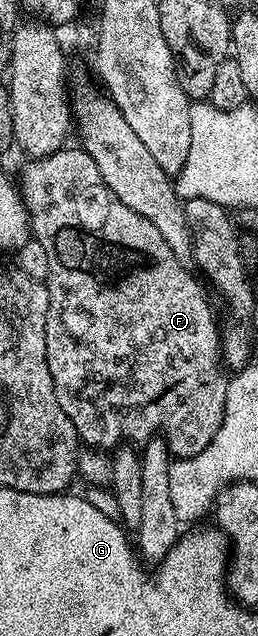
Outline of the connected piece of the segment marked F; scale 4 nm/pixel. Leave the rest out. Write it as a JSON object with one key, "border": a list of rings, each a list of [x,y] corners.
{"border":[[[67,145],[47,158],[30,161],[22,171],[20,190],[28,212],[31,236],[38,239],[40,245],[44,245],[44,249],[52,253],[48,261],[50,272],[44,281],[50,298],[46,318],[46,356],[56,389],[56,401],[60,401],[60,409],[68,413],[68,421],[72,421],[79,440],[87,448],[114,449],[125,444],[125,439],[142,445],[160,433],[170,449],[171,456],[187,459],[200,453],[206,448],[208,441],[216,437],[216,429],[220,429],[230,380],[222,361],[220,326],[218,327],[217,321],[214,320],[214,311],[206,300],[206,291],[194,280],[191,268],[181,263],[176,253],[172,253],[172,249],[168,249],[168,241],[160,237],[160,229],[156,229],[152,221],[140,217],[140,213],[132,213],[132,209],[128,209],[128,205],[124,205],[124,201],[120,201],[120,197],[116,197],[116,193],[112,193],[108,185],[104,185],[104,177],[100,177],[96,161],[92,161],[90,154],[83,151],[81,146]]]}

